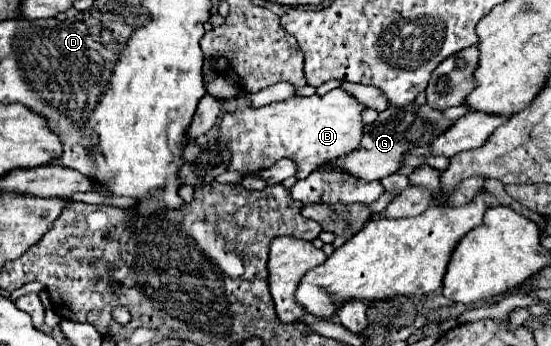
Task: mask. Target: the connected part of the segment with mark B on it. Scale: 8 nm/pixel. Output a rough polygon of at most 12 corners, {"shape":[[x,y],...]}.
{"shape":[[343,89],[225,113],[227,169],[281,157],[297,179],[359,147],[363,105]]}

